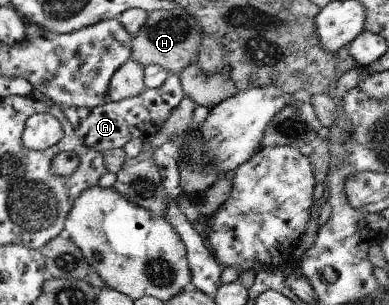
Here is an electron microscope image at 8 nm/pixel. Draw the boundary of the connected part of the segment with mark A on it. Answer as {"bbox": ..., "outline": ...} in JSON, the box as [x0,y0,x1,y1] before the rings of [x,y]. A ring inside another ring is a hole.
{"bbox":[63,73,185,153],"outline":[[[172,73],[156,89],[145,89],[136,97],[129,97],[117,102],[96,107],[69,107],[63,109],[67,120],[74,126],[76,133],[84,138],[86,145],[95,147],[104,153],[106,150],[118,149],[131,139],[155,138],[172,110],[185,98],[181,87],[180,75]]]}

